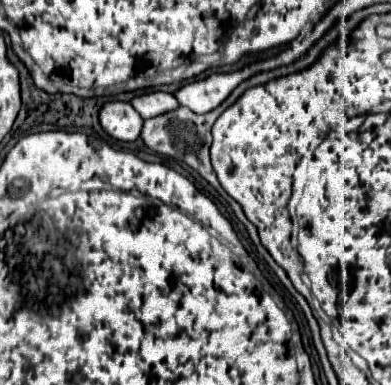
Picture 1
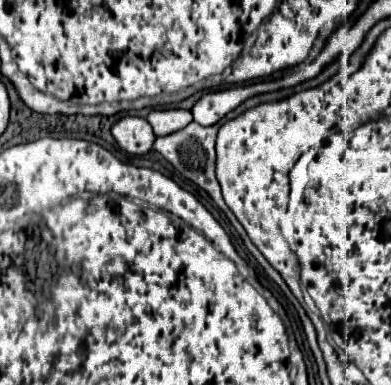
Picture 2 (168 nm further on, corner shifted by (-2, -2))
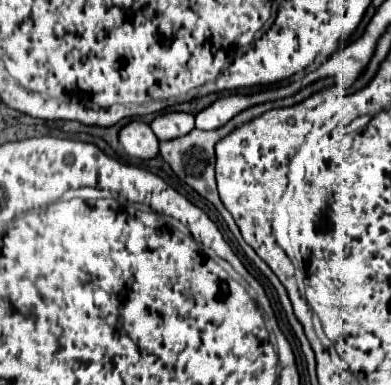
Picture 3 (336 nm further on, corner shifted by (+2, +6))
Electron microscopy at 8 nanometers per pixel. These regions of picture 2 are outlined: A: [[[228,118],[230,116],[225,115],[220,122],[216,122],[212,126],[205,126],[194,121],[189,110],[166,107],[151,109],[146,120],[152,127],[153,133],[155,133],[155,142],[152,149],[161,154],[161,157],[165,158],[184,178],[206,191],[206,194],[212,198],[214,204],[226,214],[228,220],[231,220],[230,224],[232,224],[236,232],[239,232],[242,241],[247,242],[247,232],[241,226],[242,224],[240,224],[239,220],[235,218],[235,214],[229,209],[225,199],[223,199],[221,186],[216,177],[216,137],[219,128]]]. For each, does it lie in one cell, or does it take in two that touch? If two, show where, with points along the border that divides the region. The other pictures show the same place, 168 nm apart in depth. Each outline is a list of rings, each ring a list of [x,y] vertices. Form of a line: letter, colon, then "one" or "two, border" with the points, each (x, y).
A: two, border (193, 121), (168, 134), (155, 137)

